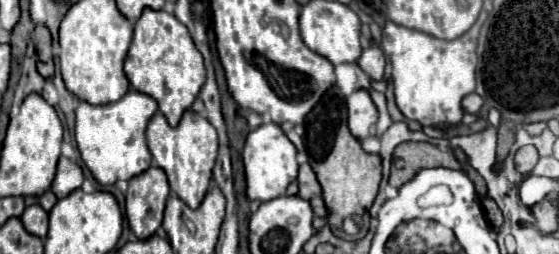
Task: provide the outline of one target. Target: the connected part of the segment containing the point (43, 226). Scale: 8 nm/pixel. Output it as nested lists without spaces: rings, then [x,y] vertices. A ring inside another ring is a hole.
[[[29,206],[23,214],[21,214],[21,222],[25,226],[25,230],[37,238],[45,238],[47,236],[47,224],[49,224],[49,214],[41,208],[41,206]]]

